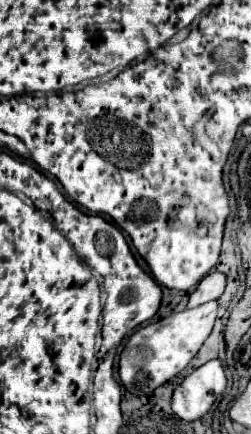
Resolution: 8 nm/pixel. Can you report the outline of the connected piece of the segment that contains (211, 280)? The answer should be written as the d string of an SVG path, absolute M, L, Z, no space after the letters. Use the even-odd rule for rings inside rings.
M214 272L214 274L208 274L196 288L194 292L190 294L190 300L188 300L188 308L196 308L204 302L210 302L210 300L216 300L226 288L226 276L220 274L220 272Z

